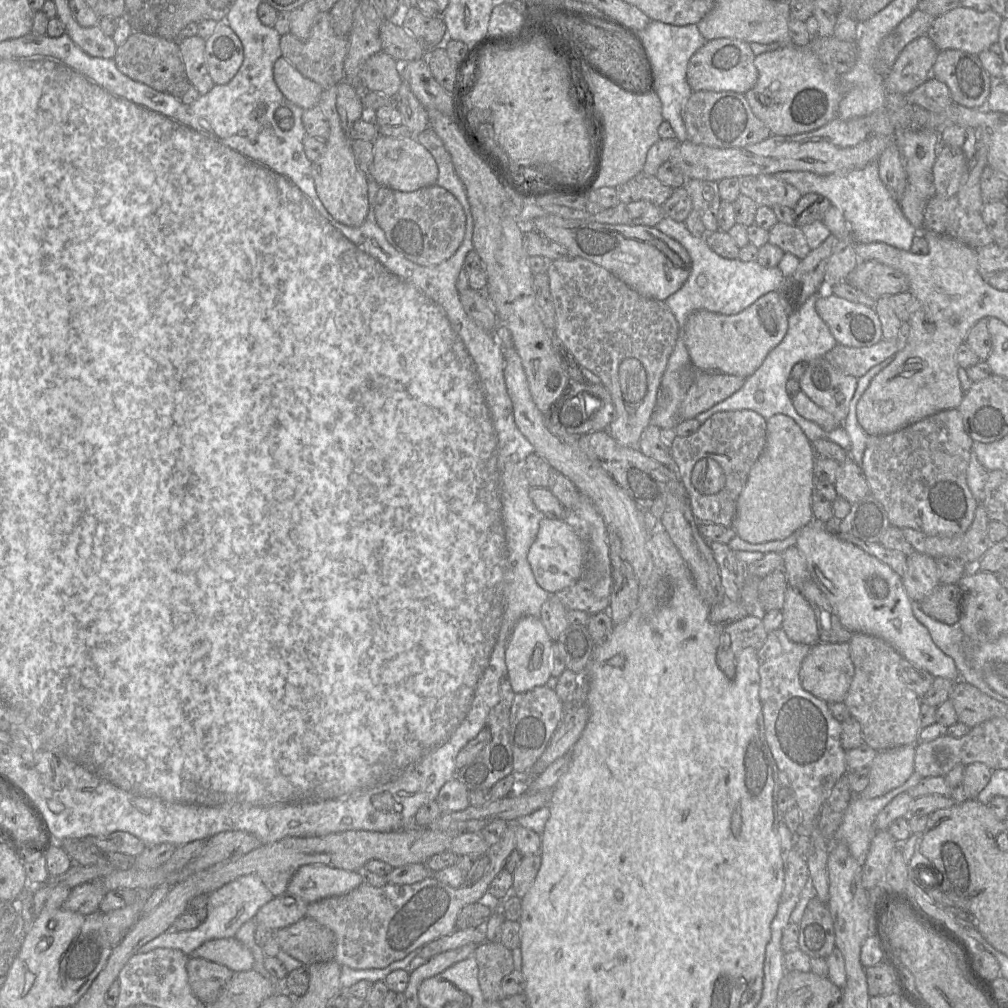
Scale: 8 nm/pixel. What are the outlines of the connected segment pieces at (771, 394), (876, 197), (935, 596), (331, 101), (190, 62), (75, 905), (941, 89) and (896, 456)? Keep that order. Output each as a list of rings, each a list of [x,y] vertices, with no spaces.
[[[820,289],[810,296],[804,304],[796,311],[788,314],[788,328],[782,341],[773,348],[764,359],[761,366],[749,377],[734,394],[715,404],[706,411],[701,412],[695,418],[700,425],[716,412],[748,409],[755,411],[765,420],[775,414],[784,414],[792,418],[802,429],[810,442],[816,439],[825,438],[838,444],[841,448],[849,451],[851,441],[843,426],[837,426],[830,432],[826,432],[819,425],[801,417],[795,410],[791,396],[787,393],[785,384],[790,378],[793,365],[797,362],[806,362],[822,357],[836,344],[832,333],[826,323],[820,318],[815,309],[815,302],[822,292],[827,289]]]
[[[877,161],[842,174],[817,175],[806,171],[786,171],[773,175],[794,186],[801,195],[816,193],[827,198],[850,224],[854,242],[882,242],[900,250],[910,251],[914,236],[920,233],[904,216],[898,201],[890,195],[880,179]]]
[[[958,583],[939,584],[919,604],[929,617],[949,626],[958,626],[962,604],[962,593]]]
[[[333,86],[323,90],[318,102],[328,120],[330,134],[325,141],[324,153],[312,162],[312,174],[318,197],[332,218],[343,225],[359,227],[365,221],[369,209],[368,182],[356,165],[351,139],[341,126],[336,99],[337,86]]]
[[[198,35],[178,40],[180,54],[185,68],[185,78],[202,96],[215,85],[205,61],[205,40]]]
[[[100,880],[83,883],[71,890],[62,907],[83,915],[92,914],[99,910],[106,892]]]
[[[933,76],[907,95],[907,100],[932,113],[940,113],[953,103],[947,85]]]
[[[957,408],[939,411],[891,434],[880,436],[868,435],[861,468],[869,485],[870,494],[883,505],[891,526],[896,526],[901,529],[912,528],[929,536],[939,537],[952,537],[957,534],[964,534],[969,529],[978,505],[978,502],[973,497],[966,481],[970,451],[973,442],[972,438],[964,429],[962,416]]]

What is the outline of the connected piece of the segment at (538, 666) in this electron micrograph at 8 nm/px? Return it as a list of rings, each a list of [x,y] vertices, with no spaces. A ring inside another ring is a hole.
[[[524,616],[515,624],[506,647],[505,661],[508,679],[516,694],[544,686],[552,677],[552,653],[554,641],[548,635],[540,618]]]

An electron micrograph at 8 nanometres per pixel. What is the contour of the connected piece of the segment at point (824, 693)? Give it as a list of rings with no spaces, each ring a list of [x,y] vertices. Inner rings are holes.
[[[818,642],[811,646],[804,657],[800,671],[800,684],[804,690],[827,704],[844,702],[854,676],[849,643]]]

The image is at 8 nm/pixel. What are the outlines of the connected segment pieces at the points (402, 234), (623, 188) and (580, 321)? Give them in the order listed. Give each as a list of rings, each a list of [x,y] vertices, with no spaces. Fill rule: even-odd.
[[[437,184],[412,192],[381,186],[376,195],[375,218],[387,241],[420,266],[438,265],[452,257],[462,244],[466,230],[466,216],[460,202]]]
[[[643,171],[624,184],[615,187],[620,203],[647,201],[662,206],[671,196],[673,188],[661,183],[656,176]]]
[[[574,257],[571,260],[554,260],[552,261],[547,275],[550,282],[550,292],[553,299],[556,315],[556,325],[554,328],[554,335],[558,337],[567,349],[573,354],[575,360],[580,367],[584,367],[597,375],[603,386],[610,392],[612,402],[615,407],[615,418],[611,422],[608,433],[620,444],[626,447],[638,448],[642,432],[649,425],[651,415],[656,405],[658,388],[660,386],[661,378],[667,367],[668,358],[673,351],[678,335],[678,323],[669,309],[665,301],[655,300],[644,297],[631,287],[626,285],[616,276],[611,274],[601,266],[590,262],[581,257]]]

